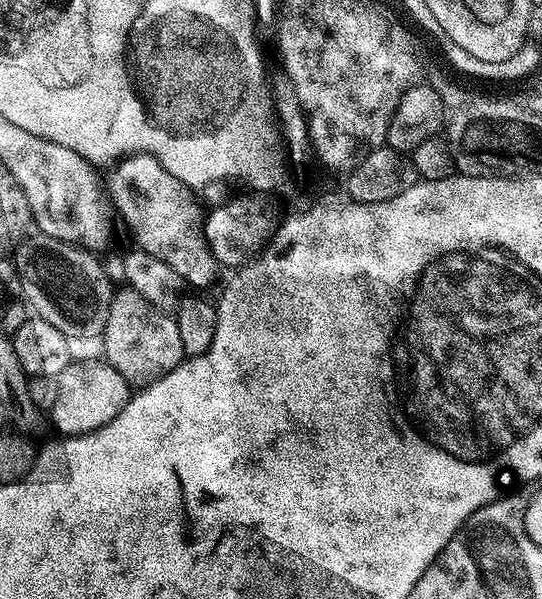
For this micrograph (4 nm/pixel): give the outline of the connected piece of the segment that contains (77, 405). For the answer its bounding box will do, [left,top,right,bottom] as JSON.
[51,361,131,436]

